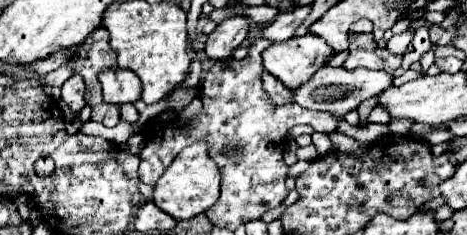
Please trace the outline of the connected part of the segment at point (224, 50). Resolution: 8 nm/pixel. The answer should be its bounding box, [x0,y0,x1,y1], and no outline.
[206,17,248,61]

